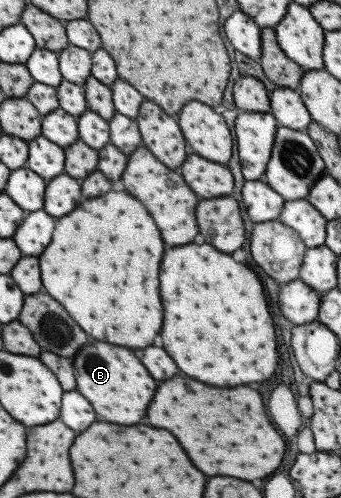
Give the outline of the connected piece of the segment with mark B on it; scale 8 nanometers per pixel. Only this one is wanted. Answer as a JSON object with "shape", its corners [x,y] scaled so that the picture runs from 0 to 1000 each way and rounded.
{"shape":[[[270,685],[252,689],[211,725],[223,785],[258,801],[282,833],[323,849],[393,853],[428,833],[428,817],[452,793],[452,761],[411,733],[405,717],[364,697],[334,697],[323,689]]]}

